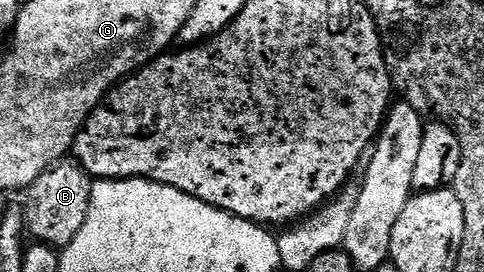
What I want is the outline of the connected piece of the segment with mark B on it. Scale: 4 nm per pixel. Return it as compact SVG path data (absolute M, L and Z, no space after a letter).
M75 159L57 161L50 166L26 190L28 198L22 204L22 212L27 232L33 233L37 242L50 245L57 251L63 250L74 239L74 235L82 231L82 223L86 223L93 184L94 178Z

